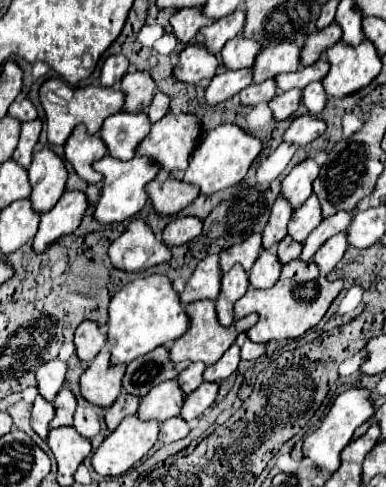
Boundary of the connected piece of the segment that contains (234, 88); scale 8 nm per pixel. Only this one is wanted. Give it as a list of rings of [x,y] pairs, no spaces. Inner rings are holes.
[[[252,68],[224,70],[224,72],[216,74],[212,78],[210,86],[206,88],[206,102],[210,106],[220,104],[220,102],[232,98],[234,94],[238,94],[240,90],[244,90],[250,84],[252,84]]]

